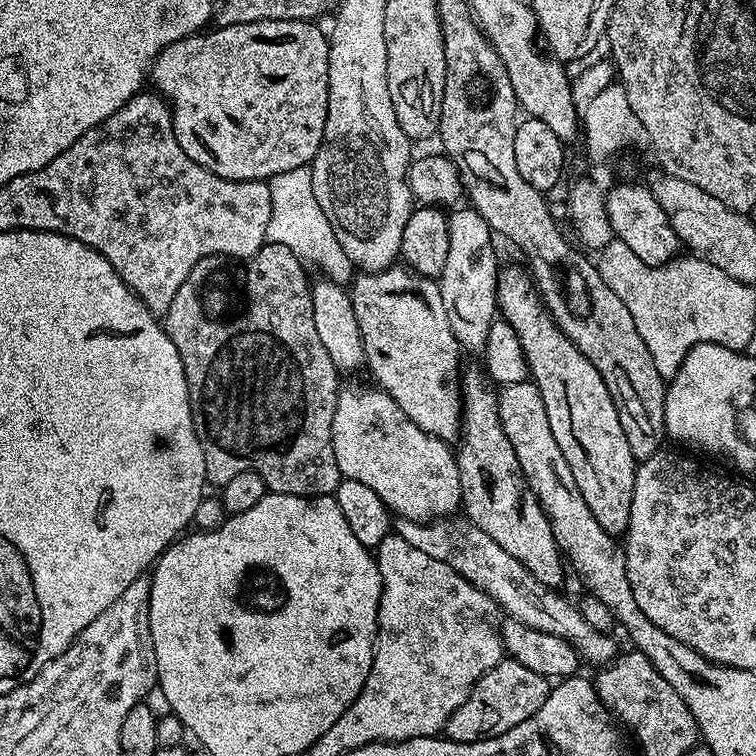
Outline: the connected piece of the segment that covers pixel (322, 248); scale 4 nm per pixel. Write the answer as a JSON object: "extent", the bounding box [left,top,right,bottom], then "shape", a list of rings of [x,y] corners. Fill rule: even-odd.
{"extent":[267,166,354,286],"shape":[[[308,166],[298,170],[286,170],[286,174],[278,174],[267,181],[272,203],[268,240],[286,246],[309,265],[317,264],[327,279],[344,286],[353,279],[354,263],[346,256],[346,251],[338,240],[335,223],[327,211],[324,213],[324,208],[320,205],[320,196],[316,193],[315,182],[312,181],[312,170]]]}

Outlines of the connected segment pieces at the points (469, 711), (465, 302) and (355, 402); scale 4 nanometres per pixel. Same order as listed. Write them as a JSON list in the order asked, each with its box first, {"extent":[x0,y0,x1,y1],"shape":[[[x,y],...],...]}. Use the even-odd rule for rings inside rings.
[{"extent":[443,658,550,744],"shape":[[[505,658],[487,672],[470,690],[466,702],[458,710],[454,710],[452,717],[445,724],[443,735],[459,744],[469,744],[475,740],[487,740],[490,736],[506,734],[518,722],[526,722],[546,702],[550,691],[550,684],[543,676],[530,670],[522,662]]]},{"extent":[438,211,502,352],"shape":[[[467,211],[451,213],[448,222],[450,250],[446,254],[446,266],[440,272],[438,283],[440,304],[460,348],[480,352],[490,334],[490,326],[498,316],[496,281],[502,264],[496,261],[492,227],[476,211]]]},{"extent":[332,387,462,522],"shape":[[[341,387],[334,410],[332,449],[343,479],[357,480],[370,486],[391,511],[401,517],[431,522],[451,517],[461,511],[462,482],[453,449],[438,437],[423,432],[414,421],[404,416],[398,401],[383,390]]]}]

